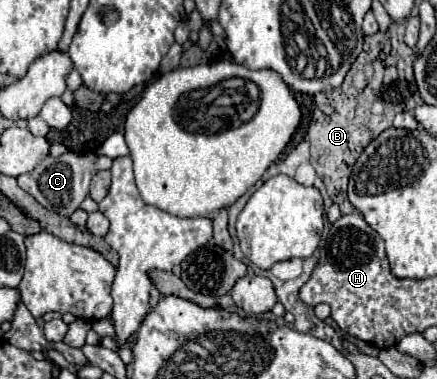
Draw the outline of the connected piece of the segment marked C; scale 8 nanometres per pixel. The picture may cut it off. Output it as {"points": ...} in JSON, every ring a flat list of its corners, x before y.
{"points":[[69,151,61,157,45,157,45,161,33,173,19,175,17,183,23,191,33,195,45,209,49,209,61,217,69,217,81,205,81,201,89,195,89,183,93,179,93,175,97,171,111,169,111,163,113,161,103,155]]}

